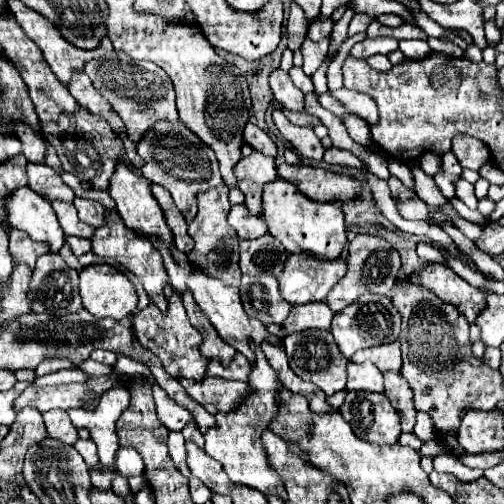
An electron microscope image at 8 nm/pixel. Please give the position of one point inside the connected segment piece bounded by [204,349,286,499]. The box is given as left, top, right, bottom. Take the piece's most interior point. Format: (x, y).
(235, 441)

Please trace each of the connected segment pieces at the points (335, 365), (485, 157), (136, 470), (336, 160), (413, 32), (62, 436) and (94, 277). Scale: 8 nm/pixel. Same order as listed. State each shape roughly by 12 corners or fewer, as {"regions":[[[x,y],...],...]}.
{"regions":[[[332,333],[284,337],[290,367],[326,395],[344,391],[348,359]],[[456,135],[452,153],[462,169],[478,171],[490,163],[488,147],[468,135]],[[136,449],[116,453],[116,471],[124,477],[142,475],[144,463]],[[330,147],[323,160],[332,165],[364,171],[352,151]],[[402,23],[392,37],[428,39],[420,27]],[[66,411],[44,413],[50,437],[74,445],[78,429]],[[112,265],[80,273],[84,309],[116,321],[130,317],[138,295]]]}

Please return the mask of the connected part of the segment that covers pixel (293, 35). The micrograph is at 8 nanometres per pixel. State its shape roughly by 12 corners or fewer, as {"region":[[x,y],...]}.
{"region":[[292,3],[286,33],[288,49],[298,51],[306,39],[308,19]]}

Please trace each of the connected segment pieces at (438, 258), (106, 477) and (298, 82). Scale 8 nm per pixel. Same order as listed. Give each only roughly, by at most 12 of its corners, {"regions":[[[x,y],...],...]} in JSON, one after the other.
{"regions":[[[419,243],[417,254],[427,261],[444,263],[440,249]],[[100,465],[92,471],[92,485],[98,489],[110,489],[112,471]],[[292,67],[290,77],[302,93],[312,93],[312,79],[300,69]]]}

